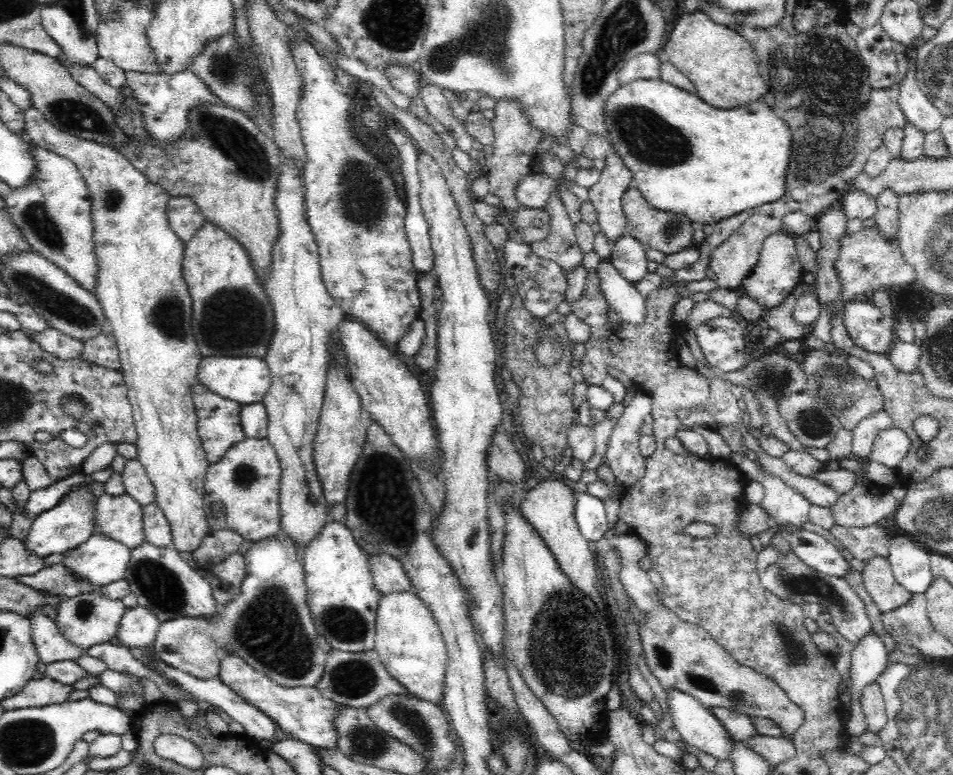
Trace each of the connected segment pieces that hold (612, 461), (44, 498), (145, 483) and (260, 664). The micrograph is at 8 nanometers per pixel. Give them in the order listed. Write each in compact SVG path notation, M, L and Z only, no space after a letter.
M638 391L632 402L624 408L617 424L612 427L607 442L604 458L607 460L607 464L614 473L617 482L621 482L626 488L640 480L645 473L645 457L641 453L639 440L642 436L640 429L645 423L645 416L647 414L651 414L651 398L647 395L647 392Z
M82 473L74 474L60 482L53 482L50 486L30 493L28 502L21 508L30 520L50 510L70 492L72 486L83 482L87 477Z
M138 460L126 461L126 466L121 472L123 486L136 502L143 507L155 502L155 488L147 475L144 465Z
M279 532L274 538L267 538L256 541L254 546L248 550L245 554L246 556L246 578L242 581L242 592L235 596L229 603L219 605L219 614L211 616L210 619L205 619L204 617L190 618L190 617L180 617L175 619L170 619L168 622L163 622L159 626L155 641L152 644L155 654L160 660L163 660L168 666L172 666L175 669L183 670L184 673L190 674L192 677L196 678L212 678L220 677L221 672L221 660L225 655L230 652L234 653L236 657L243 658L252 668L255 668L258 672L265 674L270 677L274 682L277 682L280 686L285 687L316 687L319 679L325 671L325 656L326 653L320 649L318 642L316 641L317 630L315 629L315 624L311 615L311 610L307 605L307 590L305 585L305 570L303 569L303 563L301 559L301 552L297 551L297 547L293 544L293 539L289 537L286 533Z

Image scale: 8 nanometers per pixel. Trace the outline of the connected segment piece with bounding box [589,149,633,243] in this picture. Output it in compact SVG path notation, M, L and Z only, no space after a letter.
M615 149L604 158L598 180L589 188L589 199L598 213L601 231L611 243L625 234L626 217L621 207L622 194L632 183L633 174Z

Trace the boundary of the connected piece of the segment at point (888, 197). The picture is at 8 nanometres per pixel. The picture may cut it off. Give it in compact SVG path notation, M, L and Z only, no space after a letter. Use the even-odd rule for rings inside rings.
M884 189L875 201L875 227L888 241L894 241L899 228L899 195L892 189Z

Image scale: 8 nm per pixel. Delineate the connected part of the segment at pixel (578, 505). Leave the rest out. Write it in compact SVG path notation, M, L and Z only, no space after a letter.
M587 492L575 493L575 517L583 537L598 542L609 529L605 499L590 496Z

